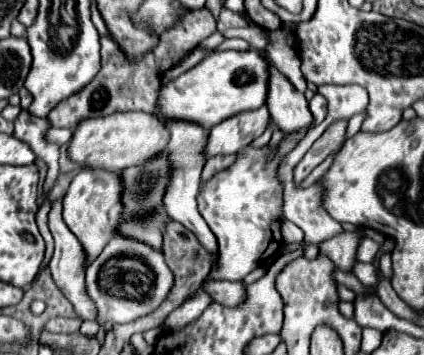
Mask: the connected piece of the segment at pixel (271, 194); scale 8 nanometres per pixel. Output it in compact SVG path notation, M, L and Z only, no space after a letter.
M295 134L293 138L283 138L279 144L277 156L267 162L265 156L269 152L269 146L255 150L247 146L237 162L215 174L209 182L203 184L197 202L199 212L205 218L205 222L211 226L217 244L217 264L213 266L211 274L205 280L243 280L251 270L255 270L265 260L273 258L281 246L281 202L283 202L283 188L275 176L279 160L303 138L305 134Z

